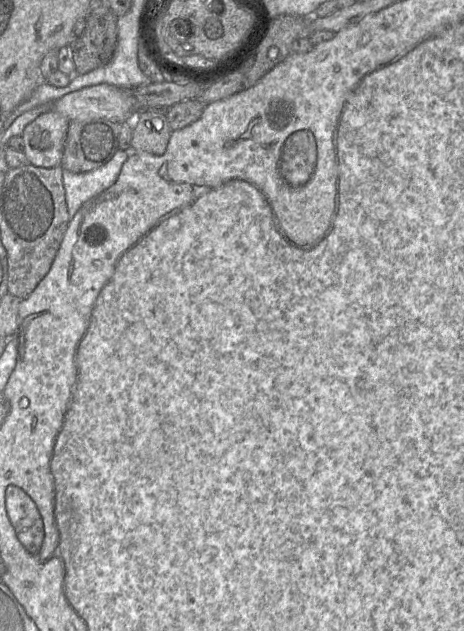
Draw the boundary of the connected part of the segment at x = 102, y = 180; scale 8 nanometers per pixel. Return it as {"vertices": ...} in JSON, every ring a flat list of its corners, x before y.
{"vertices":[[117,150,106,164,87,173,73,173,63,169,63,185,70,220,84,203,117,181,128,155,129,151]]}

